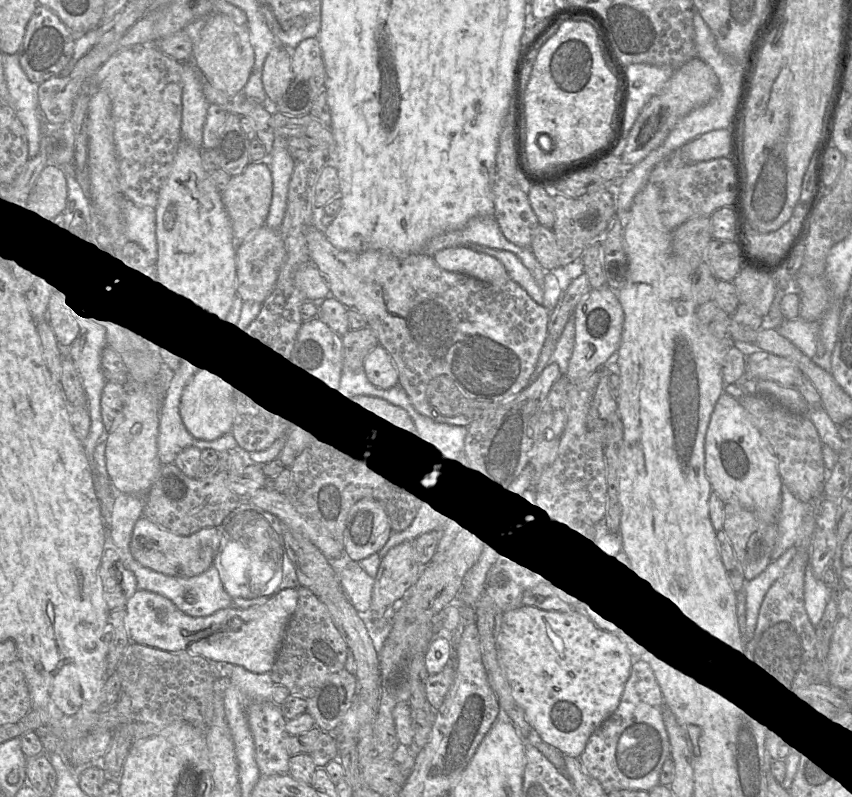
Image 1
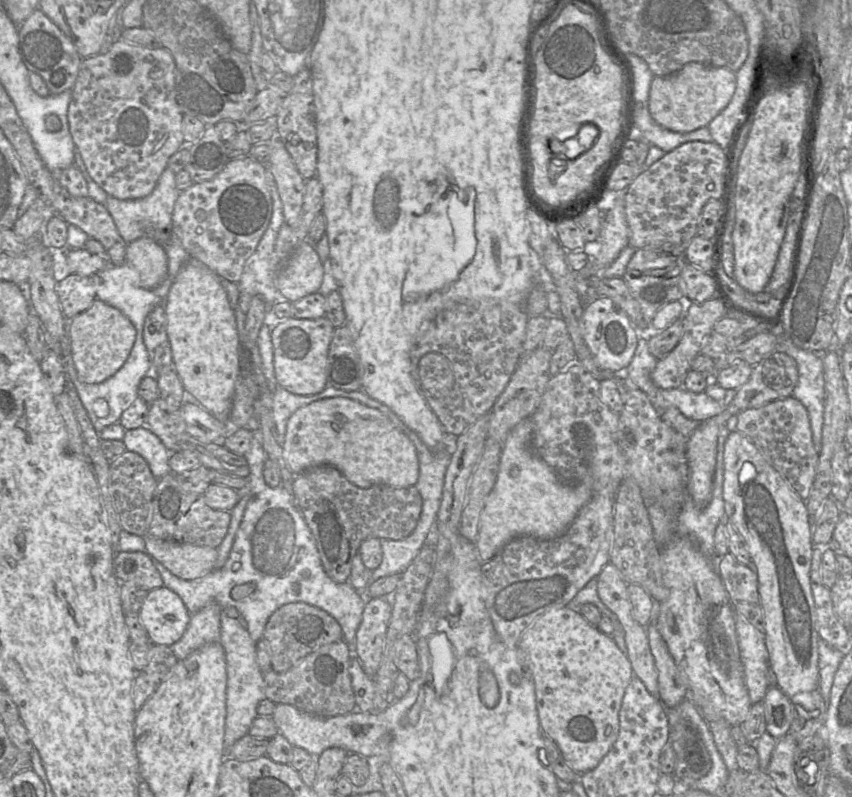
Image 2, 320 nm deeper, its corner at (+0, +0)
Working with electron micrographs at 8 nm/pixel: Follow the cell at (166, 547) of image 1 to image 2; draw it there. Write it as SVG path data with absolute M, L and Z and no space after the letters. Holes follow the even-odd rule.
M143 536L146 553L183 580L202 578L215 569L216 548Z

